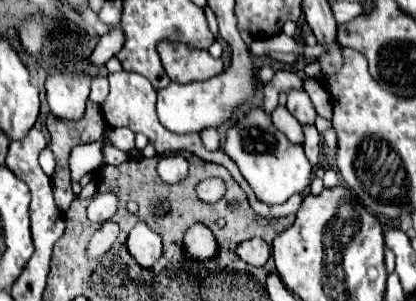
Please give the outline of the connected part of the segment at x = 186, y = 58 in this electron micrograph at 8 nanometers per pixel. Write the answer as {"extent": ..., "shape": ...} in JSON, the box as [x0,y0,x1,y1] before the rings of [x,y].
{"extent":[158,43,222,83],"shape":[[[160,43],[158,53],[168,77],[174,83],[204,81],[222,73],[222,59],[214,59],[204,49],[194,49],[180,43]]]}

